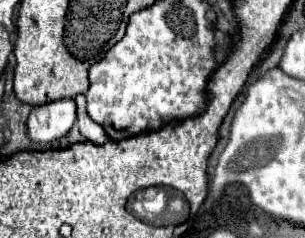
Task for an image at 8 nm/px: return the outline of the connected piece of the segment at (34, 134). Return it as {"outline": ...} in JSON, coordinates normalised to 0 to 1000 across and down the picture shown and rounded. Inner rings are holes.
{"outline":[[[197,416],[118,441],[92,492],[92,567],[118,601],[164,601],[210,576],[249,508],[243,416]]]}

